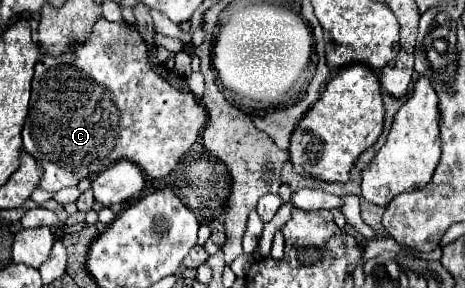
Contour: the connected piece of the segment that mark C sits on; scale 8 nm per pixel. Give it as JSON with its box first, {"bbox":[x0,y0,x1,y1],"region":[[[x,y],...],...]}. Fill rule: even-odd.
{"bbox":[23,19,207,191],"region":[[[99,19],[93,33],[83,43],[73,43],[69,51],[55,57],[43,53],[35,65],[29,115],[23,125],[23,149],[35,157],[43,167],[39,187],[45,191],[59,191],[73,187],[81,179],[89,179],[105,171],[119,159],[129,159],[143,167],[143,173],[151,177],[169,175],[183,153],[197,141],[199,131],[207,123],[207,109],[197,103],[189,91],[179,91],[159,77],[147,63],[147,45],[139,33],[127,33],[125,27]]]}

